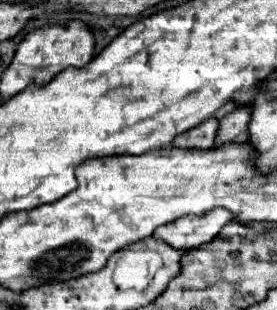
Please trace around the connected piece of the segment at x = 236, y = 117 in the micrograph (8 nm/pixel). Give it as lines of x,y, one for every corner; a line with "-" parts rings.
252,104
236,106
220,118
216,146
224,142
248,142
248,110
252,110

